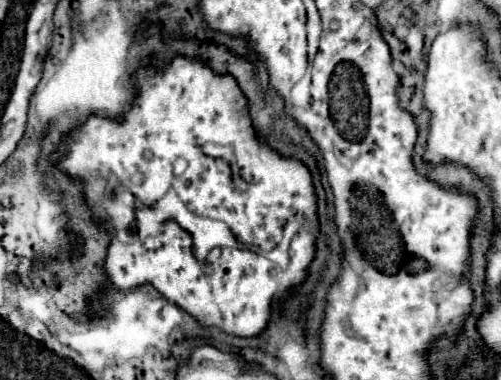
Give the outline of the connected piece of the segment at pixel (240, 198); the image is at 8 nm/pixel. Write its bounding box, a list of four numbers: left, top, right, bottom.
[51,57,319,337]

